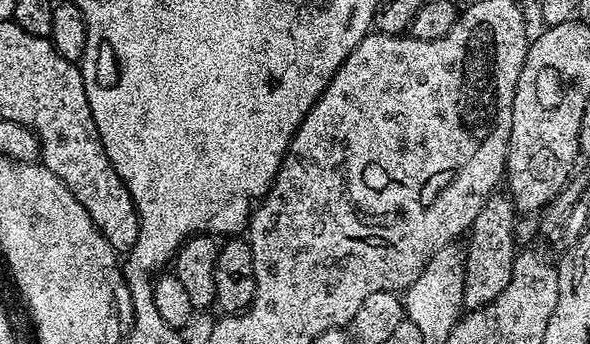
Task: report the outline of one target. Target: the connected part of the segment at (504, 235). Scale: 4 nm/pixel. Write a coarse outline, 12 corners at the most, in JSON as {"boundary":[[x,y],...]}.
{"boundary":[[489,197],[465,242],[463,306],[512,279],[514,202]]}

